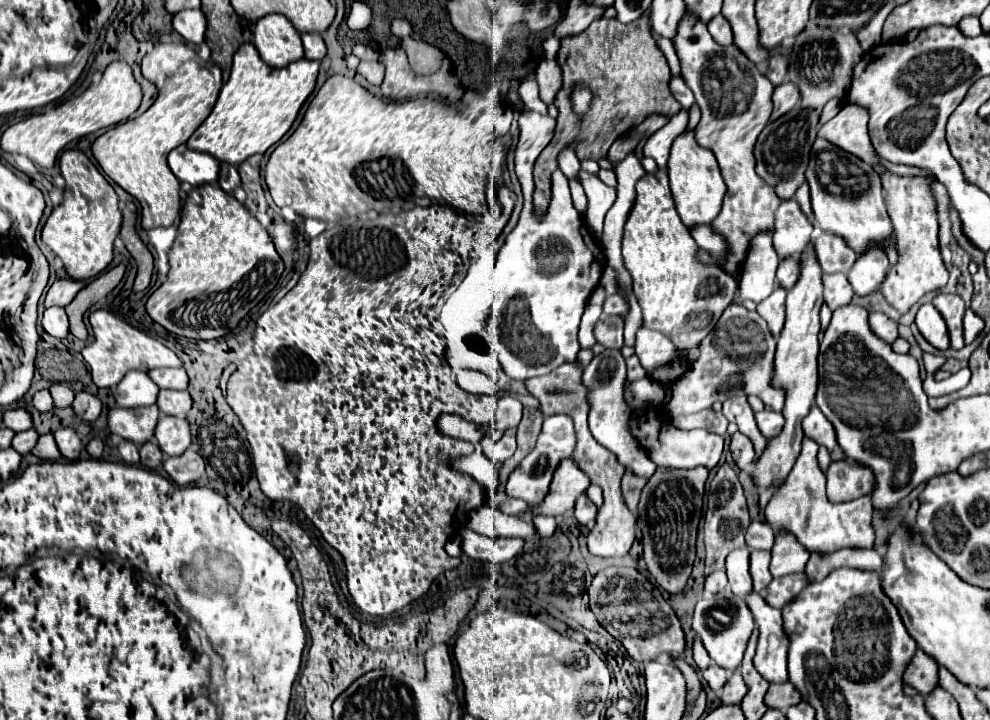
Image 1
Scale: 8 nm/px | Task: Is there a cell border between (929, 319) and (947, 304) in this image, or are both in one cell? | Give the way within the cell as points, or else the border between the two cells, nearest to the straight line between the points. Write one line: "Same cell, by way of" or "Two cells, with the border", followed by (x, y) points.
Two cells, with the border (932, 302), (932, 304), (939, 310), (941, 317), (945, 320), (945, 323), (947, 324), (948, 334), (950, 337), (950, 347)

